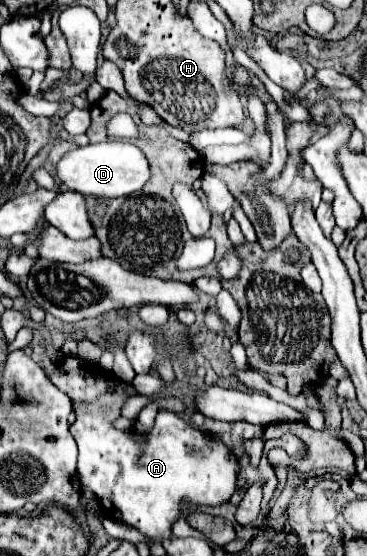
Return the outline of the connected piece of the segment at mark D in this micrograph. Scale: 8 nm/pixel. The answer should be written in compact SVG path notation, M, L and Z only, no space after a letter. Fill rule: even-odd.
M106 141L96 145L86 145L72 149L56 163L56 175L66 189L78 191L82 195L94 195L98 199L124 197L140 191L150 179L150 169L144 153L126 141Z

